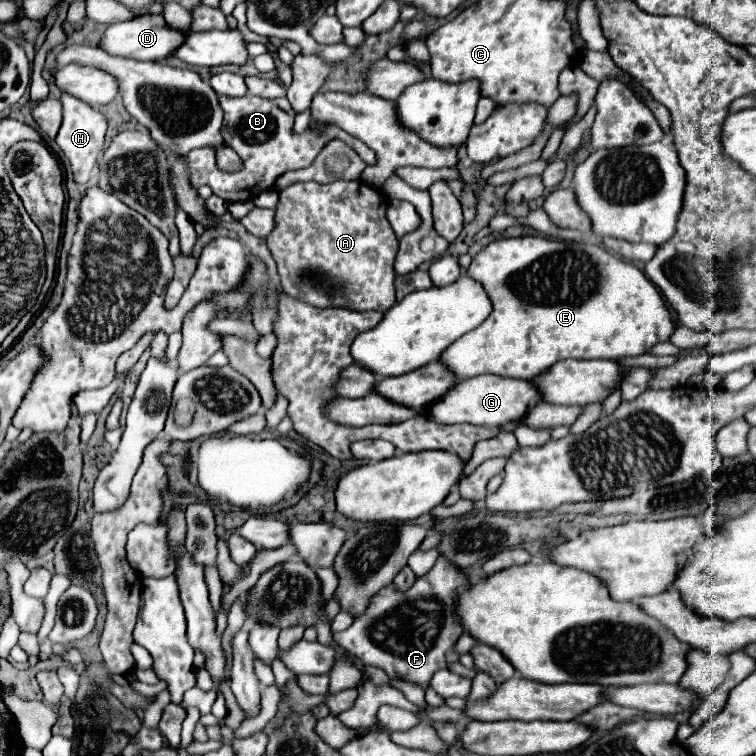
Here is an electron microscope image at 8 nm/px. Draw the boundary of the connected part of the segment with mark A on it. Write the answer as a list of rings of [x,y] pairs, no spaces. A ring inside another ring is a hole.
[[[362,180],[332,184],[298,182],[280,190],[276,228],[266,244],[278,264],[282,288],[312,306],[388,310],[394,302],[394,256],[398,238],[386,220],[386,196]],[[342,296],[348,304],[334,304]]]

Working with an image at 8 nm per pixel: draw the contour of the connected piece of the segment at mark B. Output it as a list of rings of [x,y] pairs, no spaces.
[[[220,96],[220,104],[224,110],[224,126],[222,126],[224,142],[228,146],[232,146],[240,154],[240,158],[244,158],[244,168],[240,172],[234,172],[234,174],[218,170],[214,152],[210,148],[192,150],[190,154],[186,154],[186,160],[188,160],[188,170],[190,170],[190,182],[196,188],[208,184],[212,188],[212,192],[216,196],[224,198],[226,202],[250,200],[264,190],[272,190],[276,180],[284,172],[308,168],[312,164],[312,160],[318,156],[318,152],[324,148],[324,144],[330,142],[332,138],[338,138],[338,140],[346,142],[350,148],[354,148],[366,164],[376,162],[372,148],[368,148],[362,140],[350,136],[348,132],[344,132],[338,126],[326,124],[326,132],[322,132],[322,136],[314,136],[314,132],[310,132],[310,128],[306,128],[302,134],[294,134],[294,130],[292,130],[294,128],[294,116],[280,110],[270,100],[262,100],[256,96],[242,96],[242,98]]]

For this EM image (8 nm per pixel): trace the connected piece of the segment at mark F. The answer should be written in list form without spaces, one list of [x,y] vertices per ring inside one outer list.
[[[438,558],[434,568],[426,576],[416,578],[414,586],[406,594],[394,592],[394,586],[382,588],[382,592],[370,602],[364,616],[356,618],[348,630],[334,634],[334,640],[346,652],[350,652],[354,658],[362,660],[364,664],[378,666],[378,668],[386,670],[386,674],[394,680],[410,680],[412,684],[418,684],[420,688],[426,690],[432,674],[446,668],[444,656],[456,644],[458,636],[462,634],[462,628],[454,620],[454,596],[456,596],[456,590],[460,590],[466,584],[468,584],[468,580],[458,568],[454,568],[446,558]]]

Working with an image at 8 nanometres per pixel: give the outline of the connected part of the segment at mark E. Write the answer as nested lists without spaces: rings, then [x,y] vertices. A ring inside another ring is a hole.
[[[522,236],[522,238],[504,238],[504,240],[496,240],[490,242],[486,248],[482,248],[472,264],[466,270],[466,276],[470,276],[472,280],[476,280],[478,284],[482,284],[482,288],[486,290],[486,294],[490,296],[492,302],[492,312],[490,316],[472,332],[468,332],[466,336],[460,336],[454,344],[450,344],[446,348],[446,352],[442,352],[442,356],[438,360],[442,360],[442,364],[446,364],[456,380],[462,378],[472,378],[478,374],[498,374],[498,376],[506,376],[506,378],[518,378],[518,380],[532,380],[534,376],[542,374],[544,370],[548,370],[552,364],[566,360],[566,358],[576,358],[576,360],[610,360],[610,358],[618,358],[618,356],[636,356],[636,354],[644,354],[646,348],[654,346],[656,342],[666,342],[674,330],[674,322],[670,318],[670,312],[658,292],[658,288],[632,264],[626,262],[614,254],[608,254],[606,248],[592,244],[592,242],[564,242],[564,240],[548,240],[542,236]]]

